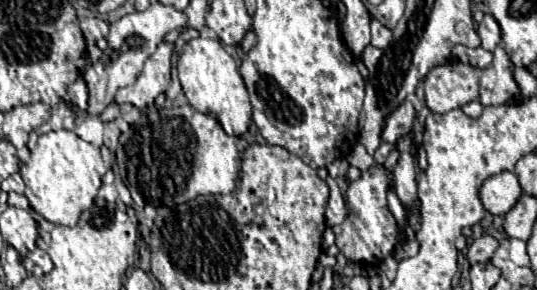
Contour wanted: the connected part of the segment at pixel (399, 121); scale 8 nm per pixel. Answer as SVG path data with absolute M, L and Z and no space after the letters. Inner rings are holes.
M403 102L399 108L395 108L395 112L391 112L391 116L387 116L385 126L383 126L383 142L395 144L401 136L411 132L415 118L417 118L417 112L413 104Z

